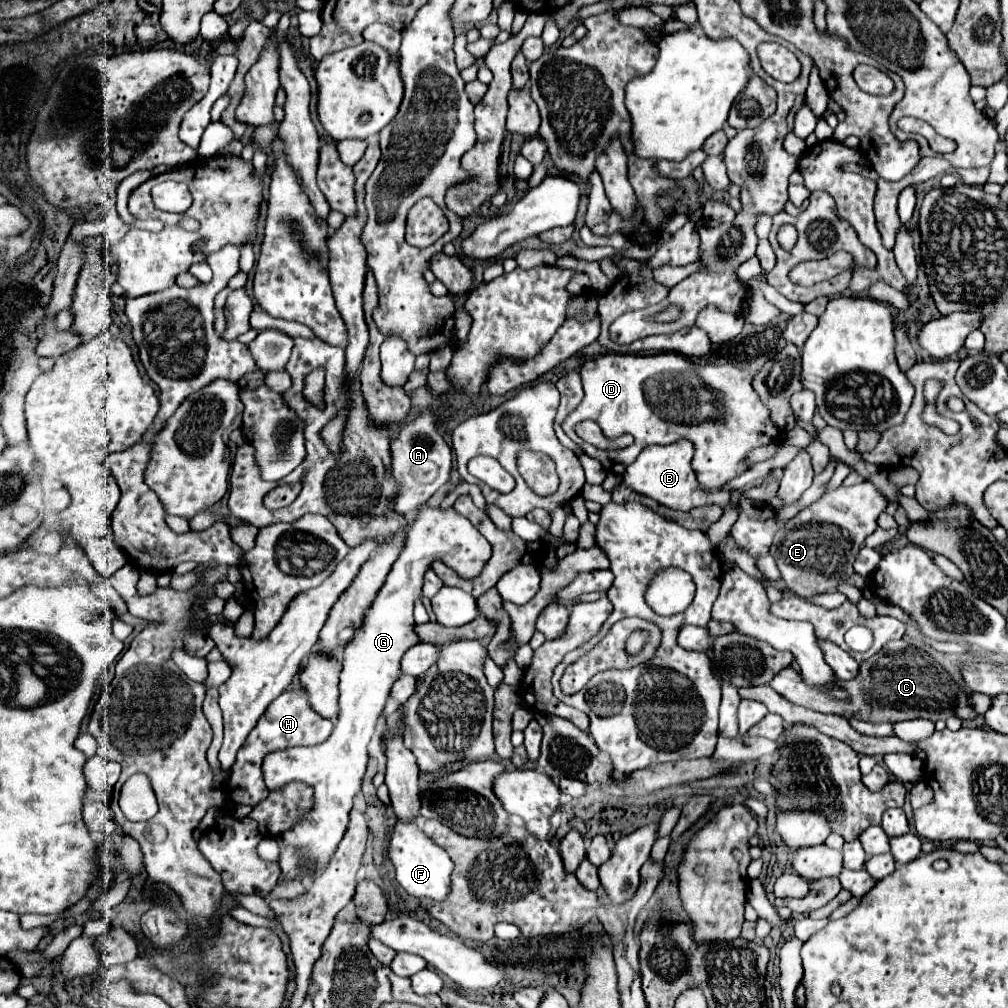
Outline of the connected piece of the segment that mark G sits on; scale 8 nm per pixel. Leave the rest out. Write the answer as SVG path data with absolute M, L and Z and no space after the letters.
M428 504L420 508L414 524L408 530L402 554L394 562L384 586L378 590L374 602L366 610L362 626L358 626L352 640L344 648L344 668L340 674L340 716L334 724L334 732L322 744L278 750L268 754L264 760L262 770L270 792L282 790L292 780L300 780L314 790L312 810L276 838L280 846L278 882L304 882L312 874L324 872L348 828L348 814L352 810L354 796L362 788L362 778L368 764L366 746L374 734L376 720L386 706L392 684L402 674L400 660L404 652L420 642L414 630L416 622L412 610L414 602L422 598L424 572L434 560L442 560L462 578L472 580L482 572L488 554L488 540L472 526L468 518L460 516L452 508L432 510Z

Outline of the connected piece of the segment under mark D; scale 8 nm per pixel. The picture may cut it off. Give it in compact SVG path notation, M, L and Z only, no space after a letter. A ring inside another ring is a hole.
M660 352L660 354L646 354L646 356L602 354L594 360L584 362L584 366L580 368L580 376L582 376L582 386L584 386L586 396L580 402L580 406L566 418L562 428L578 446L584 448L586 454L596 458L604 466L604 470L612 472L612 474L622 474L624 468L632 460L636 460L636 456L642 452L642 448L646 448L650 444L672 444L680 438L688 438L694 444L692 470L696 472L698 482L702 488L714 490L748 470L748 466L744 464L744 458L754 448L776 442L782 436L782 430L770 420L770 410L762 404L762 400L754 392L754 388L750 384L752 376L746 370L740 370L732 364L702 366L702 364L694 362L692 358L676 354L676 352ZM582 420L594 420L602 428L603 434L611 440L622 434L632 434L634 444L628 448L622 448L622 450L616 450L616 452L602 452L576 436L574 426Z

